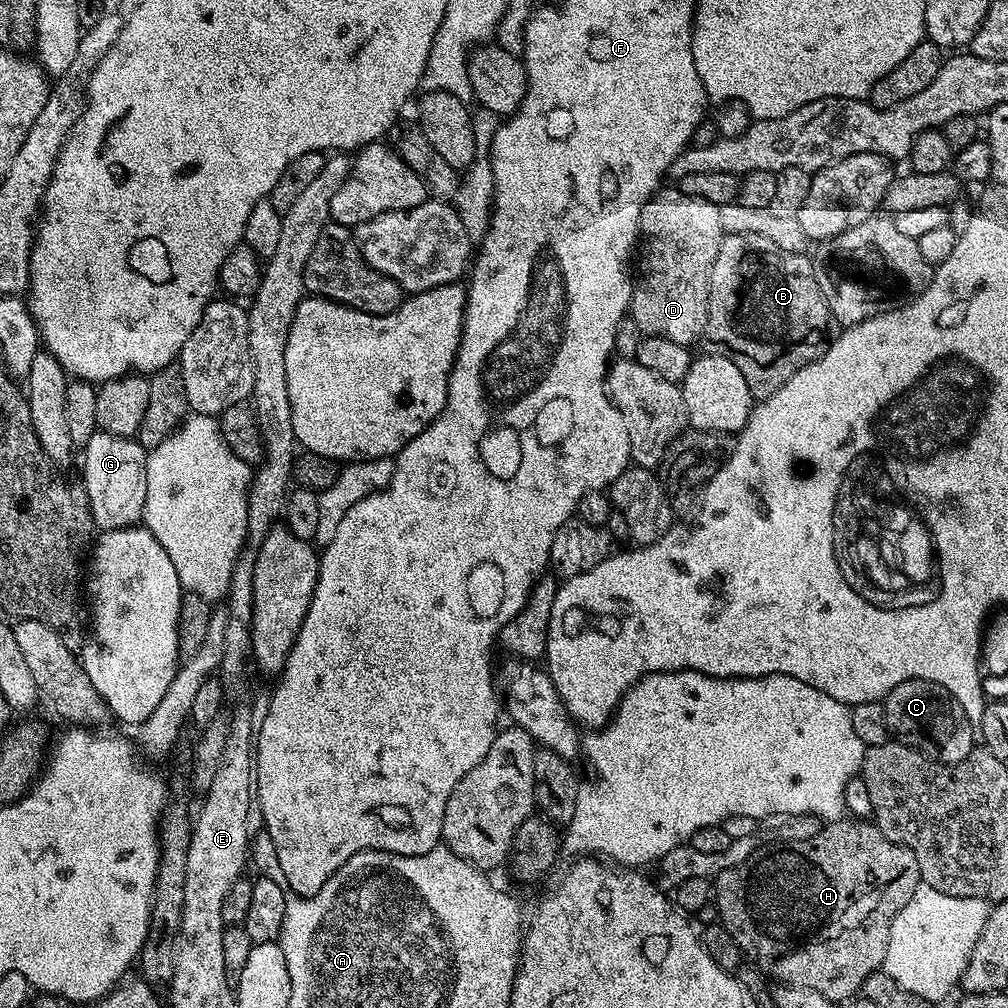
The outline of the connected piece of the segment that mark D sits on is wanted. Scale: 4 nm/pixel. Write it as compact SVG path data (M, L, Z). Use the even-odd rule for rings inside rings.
M679 190L663 192L644 205L644 214L640 218L640 236L643 243L638 248L640 273L637 271L634 276L630 318L639 326L644 336L657 336L670 342L692 346L704 334L708 317L710 270L714 266L714 258L718 258L718 246L724 241L726 233L722 230L719 204L687 196Z

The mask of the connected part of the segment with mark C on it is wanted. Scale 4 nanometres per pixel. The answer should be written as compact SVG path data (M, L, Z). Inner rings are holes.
M907 680L894 686L882 703L886 710L886 726L889 733L925 732L940 751L939 763L957 764L974 750L974 721L966 718L962 706L958 706L956 699L942 686L929 680Z

